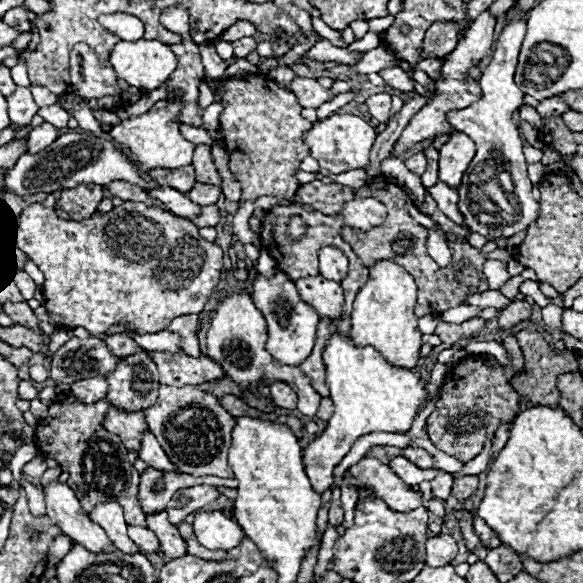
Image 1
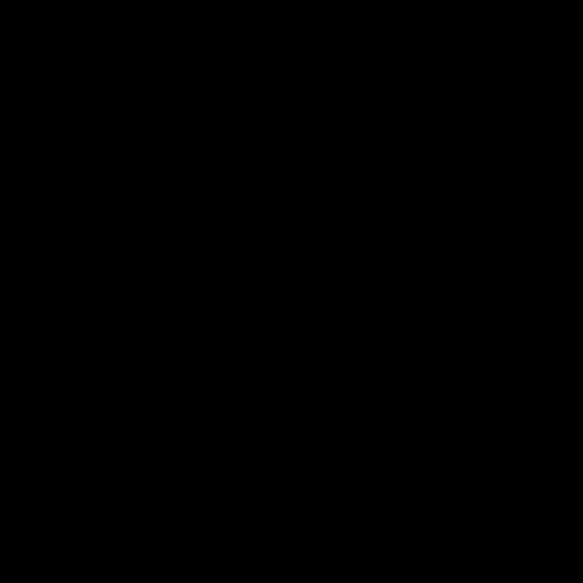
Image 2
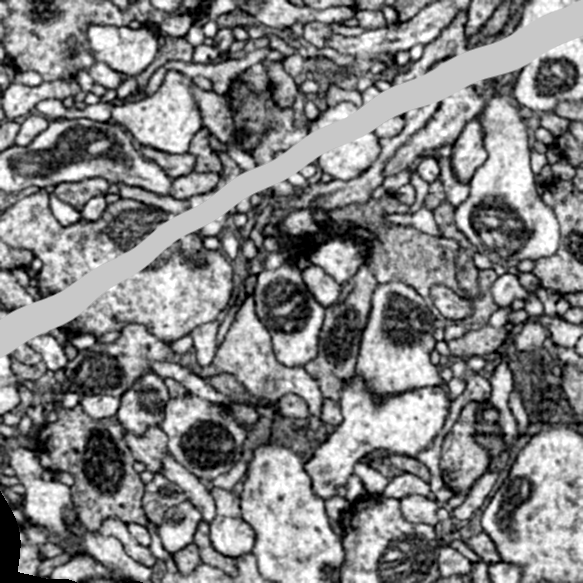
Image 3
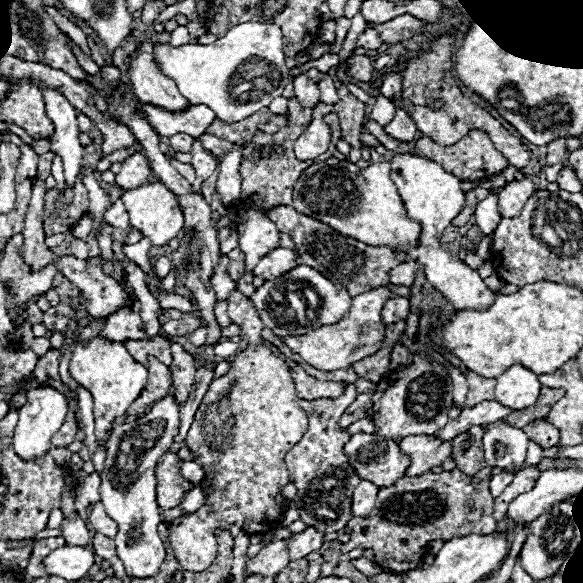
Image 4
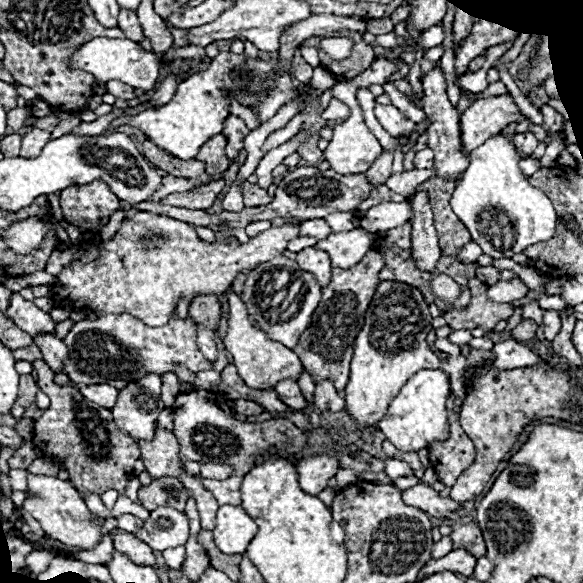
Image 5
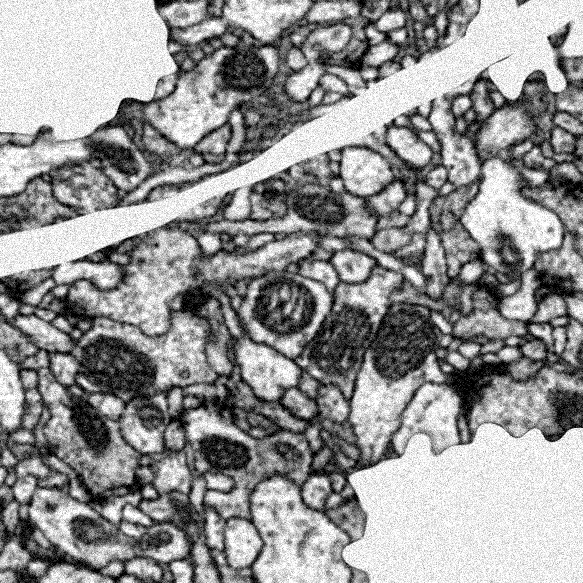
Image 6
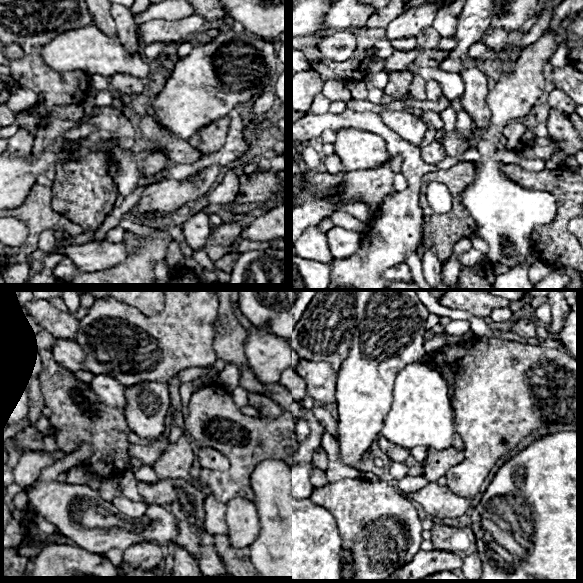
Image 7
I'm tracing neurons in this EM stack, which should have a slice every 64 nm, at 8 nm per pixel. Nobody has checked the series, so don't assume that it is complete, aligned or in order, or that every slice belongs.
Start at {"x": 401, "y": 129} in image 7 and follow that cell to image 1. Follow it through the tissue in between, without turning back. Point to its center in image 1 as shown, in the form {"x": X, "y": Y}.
{"x": 379, "y": 105}

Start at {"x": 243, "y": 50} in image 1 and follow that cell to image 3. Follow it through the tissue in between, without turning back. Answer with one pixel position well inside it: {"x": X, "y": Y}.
{"x": 224, "y": 38}

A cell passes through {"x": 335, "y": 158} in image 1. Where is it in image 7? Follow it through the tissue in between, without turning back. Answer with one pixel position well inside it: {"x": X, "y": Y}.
{"x": 360, "y": 150}

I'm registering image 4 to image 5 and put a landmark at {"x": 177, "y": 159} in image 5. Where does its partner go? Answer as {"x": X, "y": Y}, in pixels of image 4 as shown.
{"x": 143, "y": 385}

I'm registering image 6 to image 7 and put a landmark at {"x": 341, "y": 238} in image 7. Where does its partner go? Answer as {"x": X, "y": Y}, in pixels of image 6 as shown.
{"x": 349, "y": 262}

